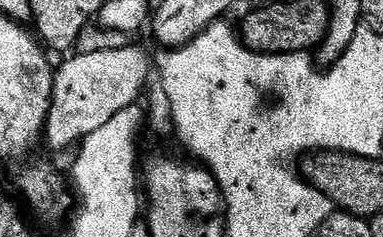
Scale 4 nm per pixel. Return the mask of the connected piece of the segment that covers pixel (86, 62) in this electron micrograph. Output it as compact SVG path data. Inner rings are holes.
M129 44L121 50L106 52L73 53L69 62L64 62L55 71L52 80L52 107L48 113L46 142L56 150L64 150L67 146L75 147L90 136L90 132L98 132L109 120L114 120L118 112L137 105L141 100L140 93L148 82L148 58L135 44Z

